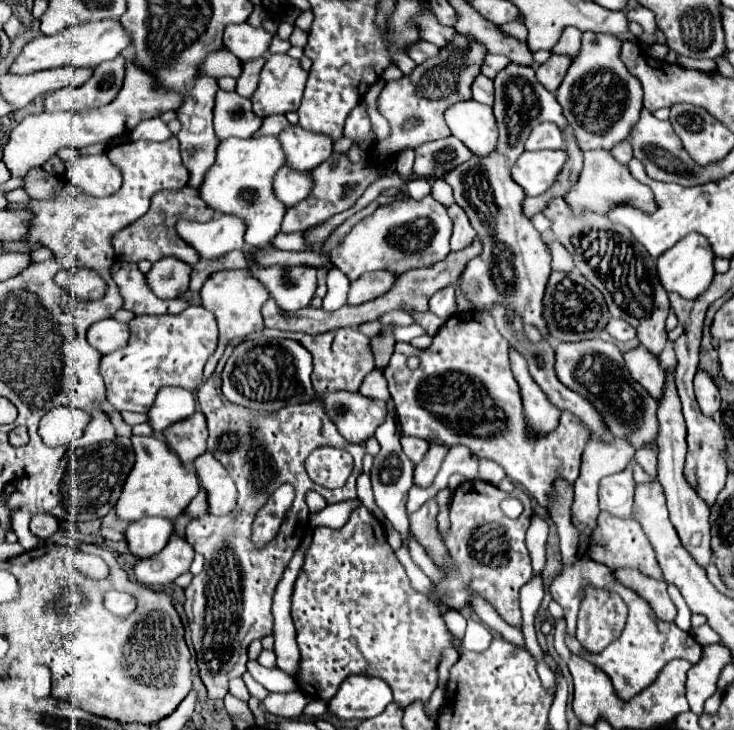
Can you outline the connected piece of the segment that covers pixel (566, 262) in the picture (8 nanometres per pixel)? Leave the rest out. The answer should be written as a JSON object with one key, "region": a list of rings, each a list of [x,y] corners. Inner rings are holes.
{"region":[[[560,242],[549,243],[549,251],[551,251],[553,270],[569,272],[574,268],[573,257]]]}

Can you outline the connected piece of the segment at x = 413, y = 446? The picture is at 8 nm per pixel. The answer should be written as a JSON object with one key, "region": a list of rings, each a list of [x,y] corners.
{"region":[[[403,435],[401,437],[401,445],[403,445],[403,451],[407,453],[407,457],[413,461],[413,463],[419,463],[423,459],[423,455],[427,453],[429,449],[429,443],[425,439],[419,439],[419,437],[409,437],[409,435]]]}

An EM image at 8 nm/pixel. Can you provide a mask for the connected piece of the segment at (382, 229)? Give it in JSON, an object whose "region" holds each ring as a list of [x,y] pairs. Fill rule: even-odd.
{"region":[[[431,195],[423,201],[395,201],[379,207],[373,215],[357,221],[343,241],[329,253],[333,265],[343,271],[349,281],[355,281],[363,273],[389,271],[401,275],[411,269],[431,267],[447,257],[451,237],[451,219],[447,209]]]}

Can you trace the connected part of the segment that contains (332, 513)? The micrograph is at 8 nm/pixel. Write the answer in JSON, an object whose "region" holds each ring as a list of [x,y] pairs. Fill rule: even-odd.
{"region":[[[343,501],[343,503],[335,503],[335,505],[327,505],[325,509],[321,509],[319,513],[311,513],[309,515],[309,523],[313,527],[331,527],[331,529],[339,529],[341,525],[347,523],[347,517],[351,515],[351,509],[355,509],[355,505],[361,505],[361,501]]]}

